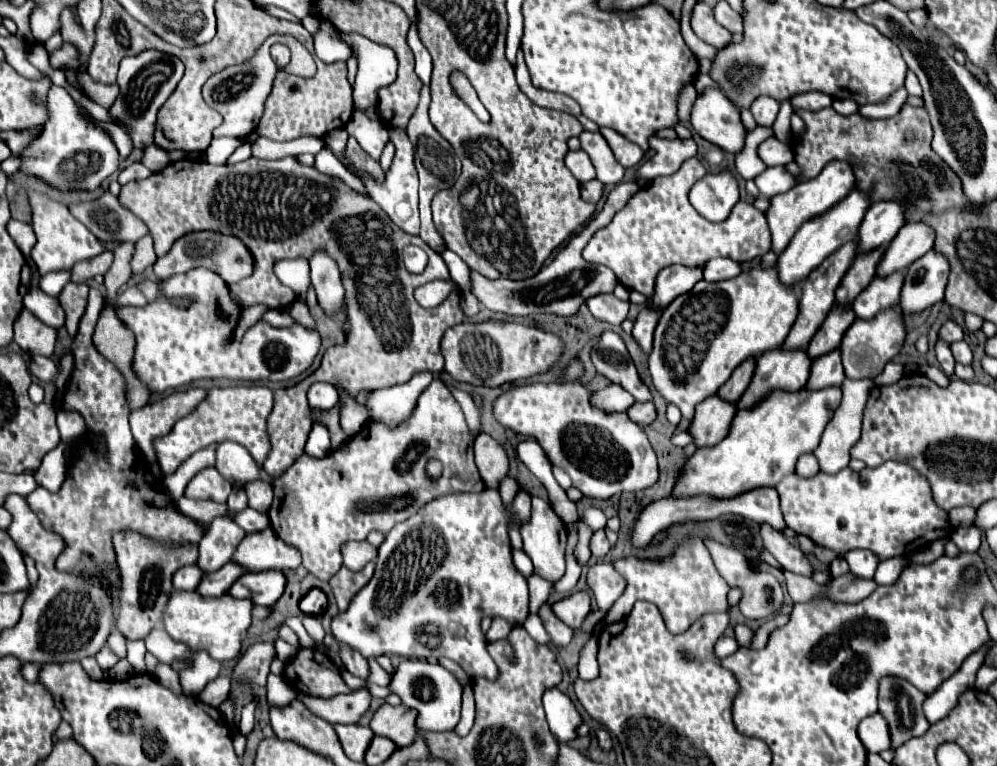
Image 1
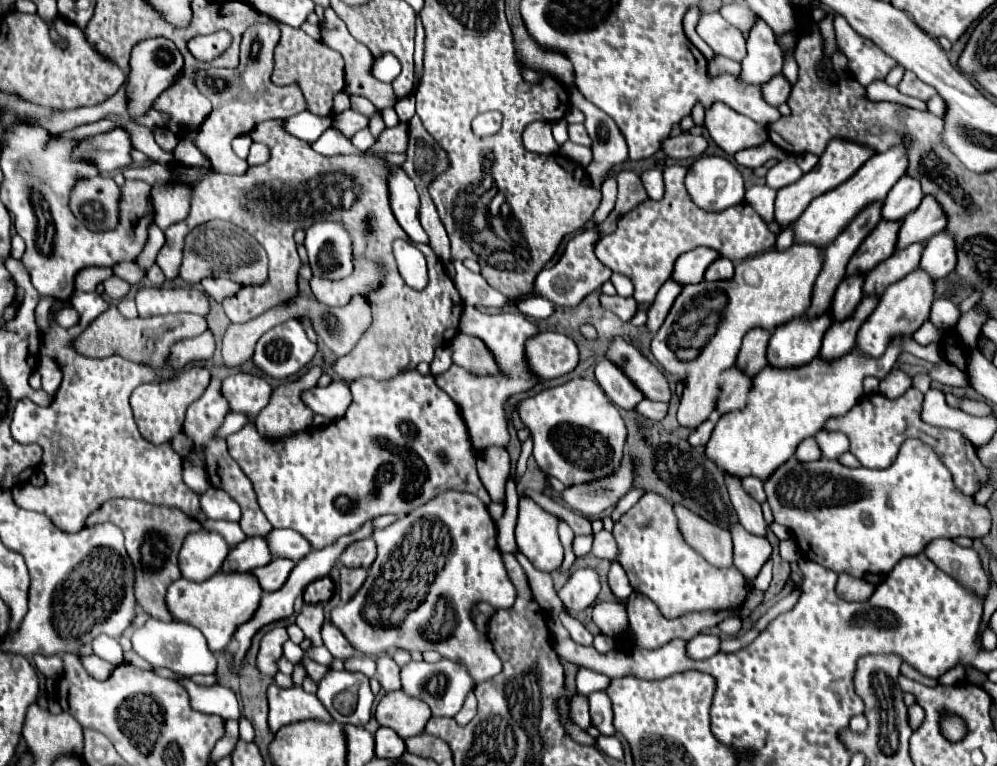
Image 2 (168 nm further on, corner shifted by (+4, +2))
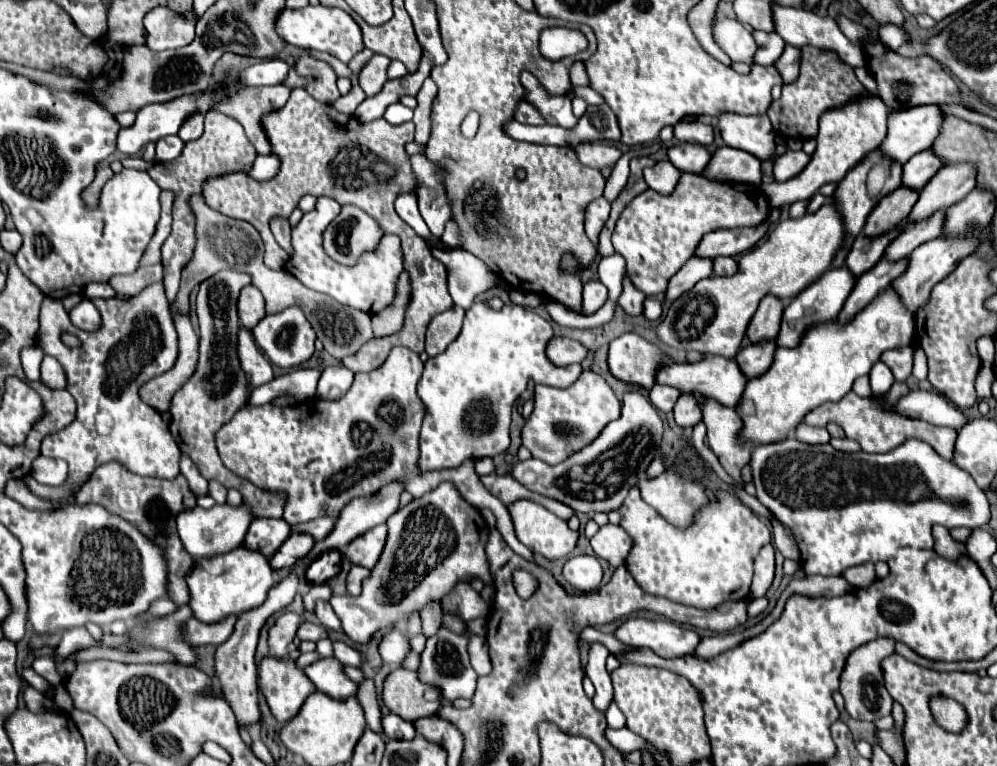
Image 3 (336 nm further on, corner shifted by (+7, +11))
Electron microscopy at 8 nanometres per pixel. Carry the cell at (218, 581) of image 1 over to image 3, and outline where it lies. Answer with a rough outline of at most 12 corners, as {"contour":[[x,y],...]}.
{"contour":[[253,519],[241,545],[271,557],[289,537],[283,519]]}

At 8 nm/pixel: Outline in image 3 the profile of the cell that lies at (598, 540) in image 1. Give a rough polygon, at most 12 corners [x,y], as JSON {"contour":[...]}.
{"contour":[[603,525],[591,539],[597,557],[625,563],[631,537],[619,525]]}

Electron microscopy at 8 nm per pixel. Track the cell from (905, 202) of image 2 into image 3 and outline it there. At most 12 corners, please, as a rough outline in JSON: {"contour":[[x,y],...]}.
{"contour":[[927,149],[903,165],[903,187],[923,189],[941,169]]}

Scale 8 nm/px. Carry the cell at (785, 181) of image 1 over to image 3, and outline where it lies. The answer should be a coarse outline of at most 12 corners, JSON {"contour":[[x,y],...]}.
{"contour":[[787,151],[775,159],[773,177],[787,181],[809,163],[803,151]]}

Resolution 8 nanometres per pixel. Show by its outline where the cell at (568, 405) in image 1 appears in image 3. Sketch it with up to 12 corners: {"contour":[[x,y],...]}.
{"contour":[[607,381],[535,387],[521,439],[559,465],[619,419]]}

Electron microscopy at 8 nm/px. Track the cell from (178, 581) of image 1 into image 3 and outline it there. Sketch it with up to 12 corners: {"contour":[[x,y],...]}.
{"contour":[[213,505],[177,515],[187,553],[211,559],[241,545],[249,509]]}

